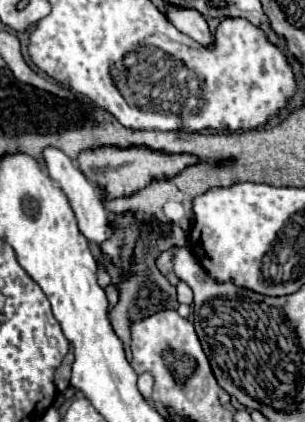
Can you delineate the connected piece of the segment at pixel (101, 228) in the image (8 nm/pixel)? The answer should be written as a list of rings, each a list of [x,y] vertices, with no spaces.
[[[46,147],[46,149],[42,151],[42,157],[44,157],[44,163],[46,163],[46,169],[48,169],[50,179],[56,181],[56,183],[60,185],[60,189],[66,193],[66,197],[70,199],[70,205],[72,205],[72,209],[74,209],[74,213],[76,213],[78,227],[80,227],[82,235],[84,235],[88,241],[94,241],[94,243],[102,243],[104,239],[108,239],[110,233],[112,233],[112,229],[110,229],[110,225],[108,225],[108,223],[110,223],[110,221],[108,221],[110,215],[108,215],[108,211],[104,209],[104,205],[102,205],[102,199],[100,199],[98,189],[78,171],[76,163],[74,163],[70,157],[66,157],[60,149]]]

